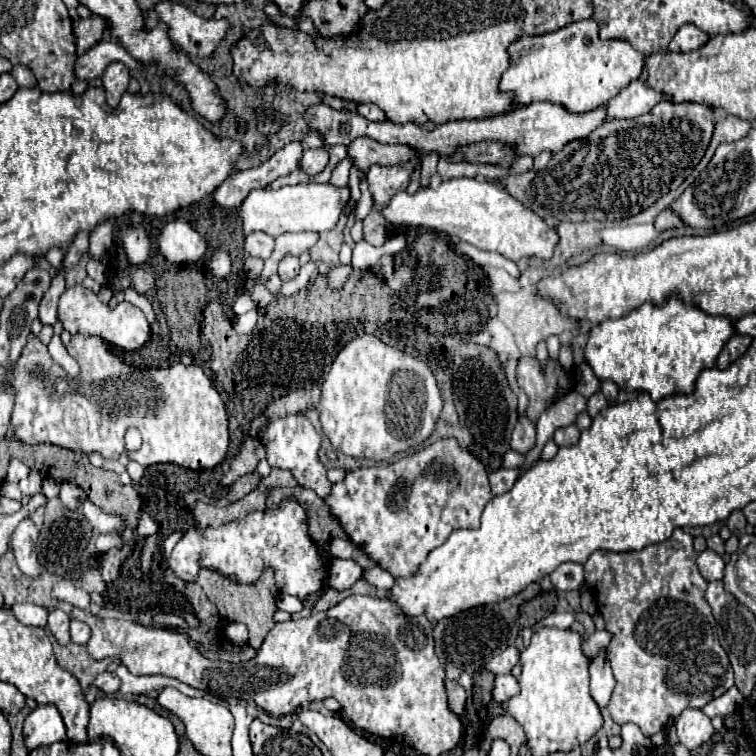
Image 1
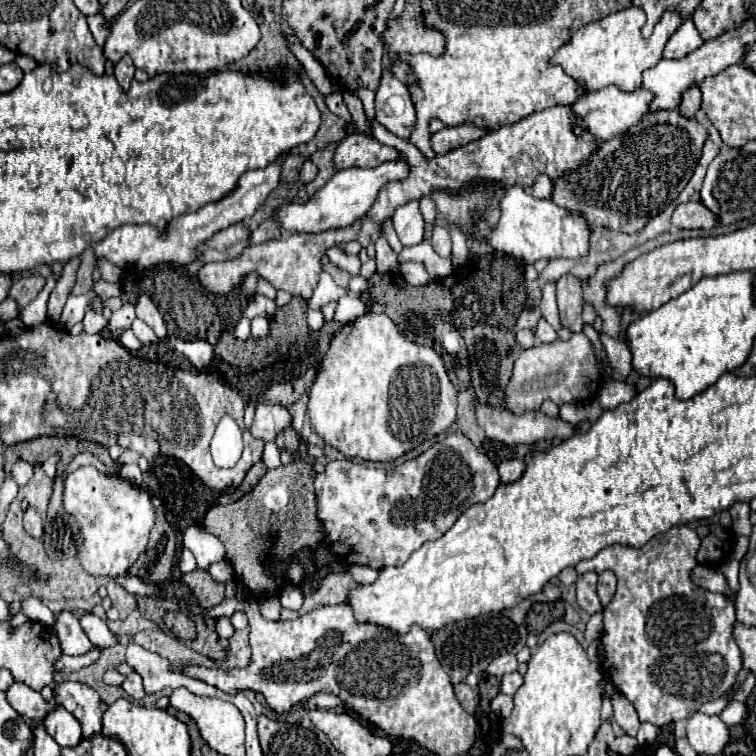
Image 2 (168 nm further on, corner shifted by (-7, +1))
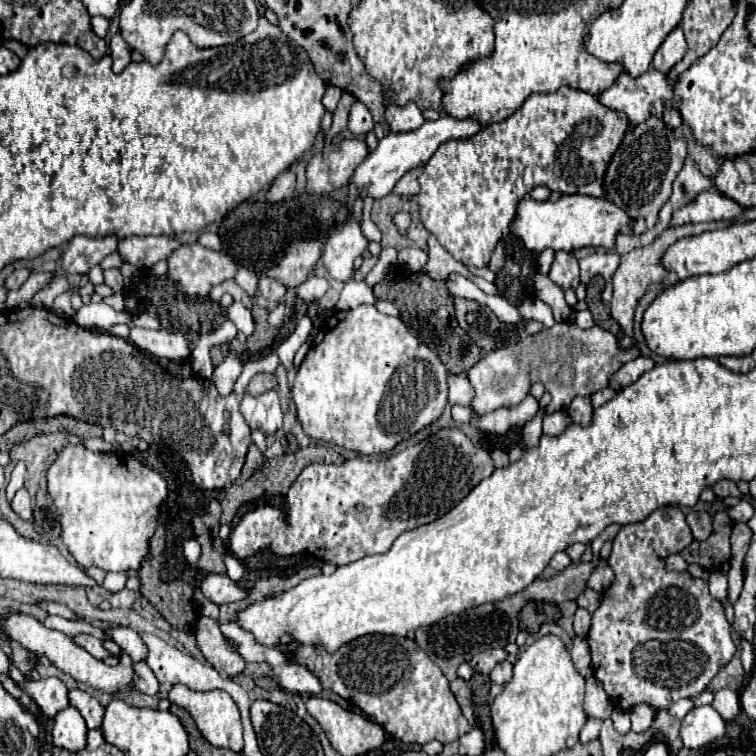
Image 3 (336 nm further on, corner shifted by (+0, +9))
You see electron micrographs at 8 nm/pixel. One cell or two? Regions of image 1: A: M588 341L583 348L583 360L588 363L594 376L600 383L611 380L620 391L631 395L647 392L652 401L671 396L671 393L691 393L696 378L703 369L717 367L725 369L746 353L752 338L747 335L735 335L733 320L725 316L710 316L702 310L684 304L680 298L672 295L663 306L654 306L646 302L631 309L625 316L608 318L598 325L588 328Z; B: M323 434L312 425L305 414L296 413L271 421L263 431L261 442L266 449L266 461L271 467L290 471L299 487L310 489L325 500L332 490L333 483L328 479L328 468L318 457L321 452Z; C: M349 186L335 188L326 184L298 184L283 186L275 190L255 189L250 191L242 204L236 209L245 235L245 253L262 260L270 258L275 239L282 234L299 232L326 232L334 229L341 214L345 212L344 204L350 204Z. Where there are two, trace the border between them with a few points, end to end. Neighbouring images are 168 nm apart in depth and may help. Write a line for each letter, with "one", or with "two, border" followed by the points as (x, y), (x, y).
A: two, border (734, 335), (722, 345), (714, 361), (715, 366)
B: one
C: two, border (245, 237), (252, 231), (259, 230), (264, 231), (274, 239)

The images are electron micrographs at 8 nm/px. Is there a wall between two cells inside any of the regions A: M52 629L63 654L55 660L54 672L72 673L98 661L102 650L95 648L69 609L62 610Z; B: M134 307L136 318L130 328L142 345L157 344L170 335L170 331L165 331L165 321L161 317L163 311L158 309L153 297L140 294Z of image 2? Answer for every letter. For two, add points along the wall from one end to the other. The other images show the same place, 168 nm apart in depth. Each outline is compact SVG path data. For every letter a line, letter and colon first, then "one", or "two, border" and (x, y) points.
A: two, border (95, 648), (82, 655), (63, 655)
B: two, border (136, 318), (140, 318), (160, 339)

